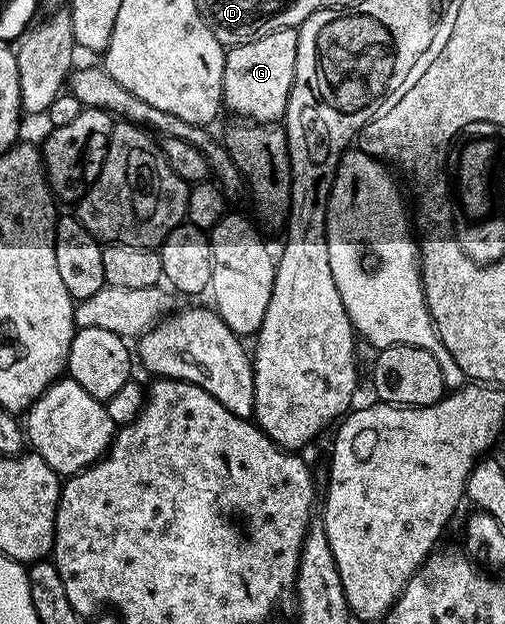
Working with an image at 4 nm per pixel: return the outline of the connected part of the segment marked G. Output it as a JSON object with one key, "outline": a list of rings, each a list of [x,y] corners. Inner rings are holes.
{"outline":[[[297,29],[277,30],[248,44],[226,50],[222,101],[227,111],[251,122],[277,123],[286,117],[286,105],[296,72]]]}

